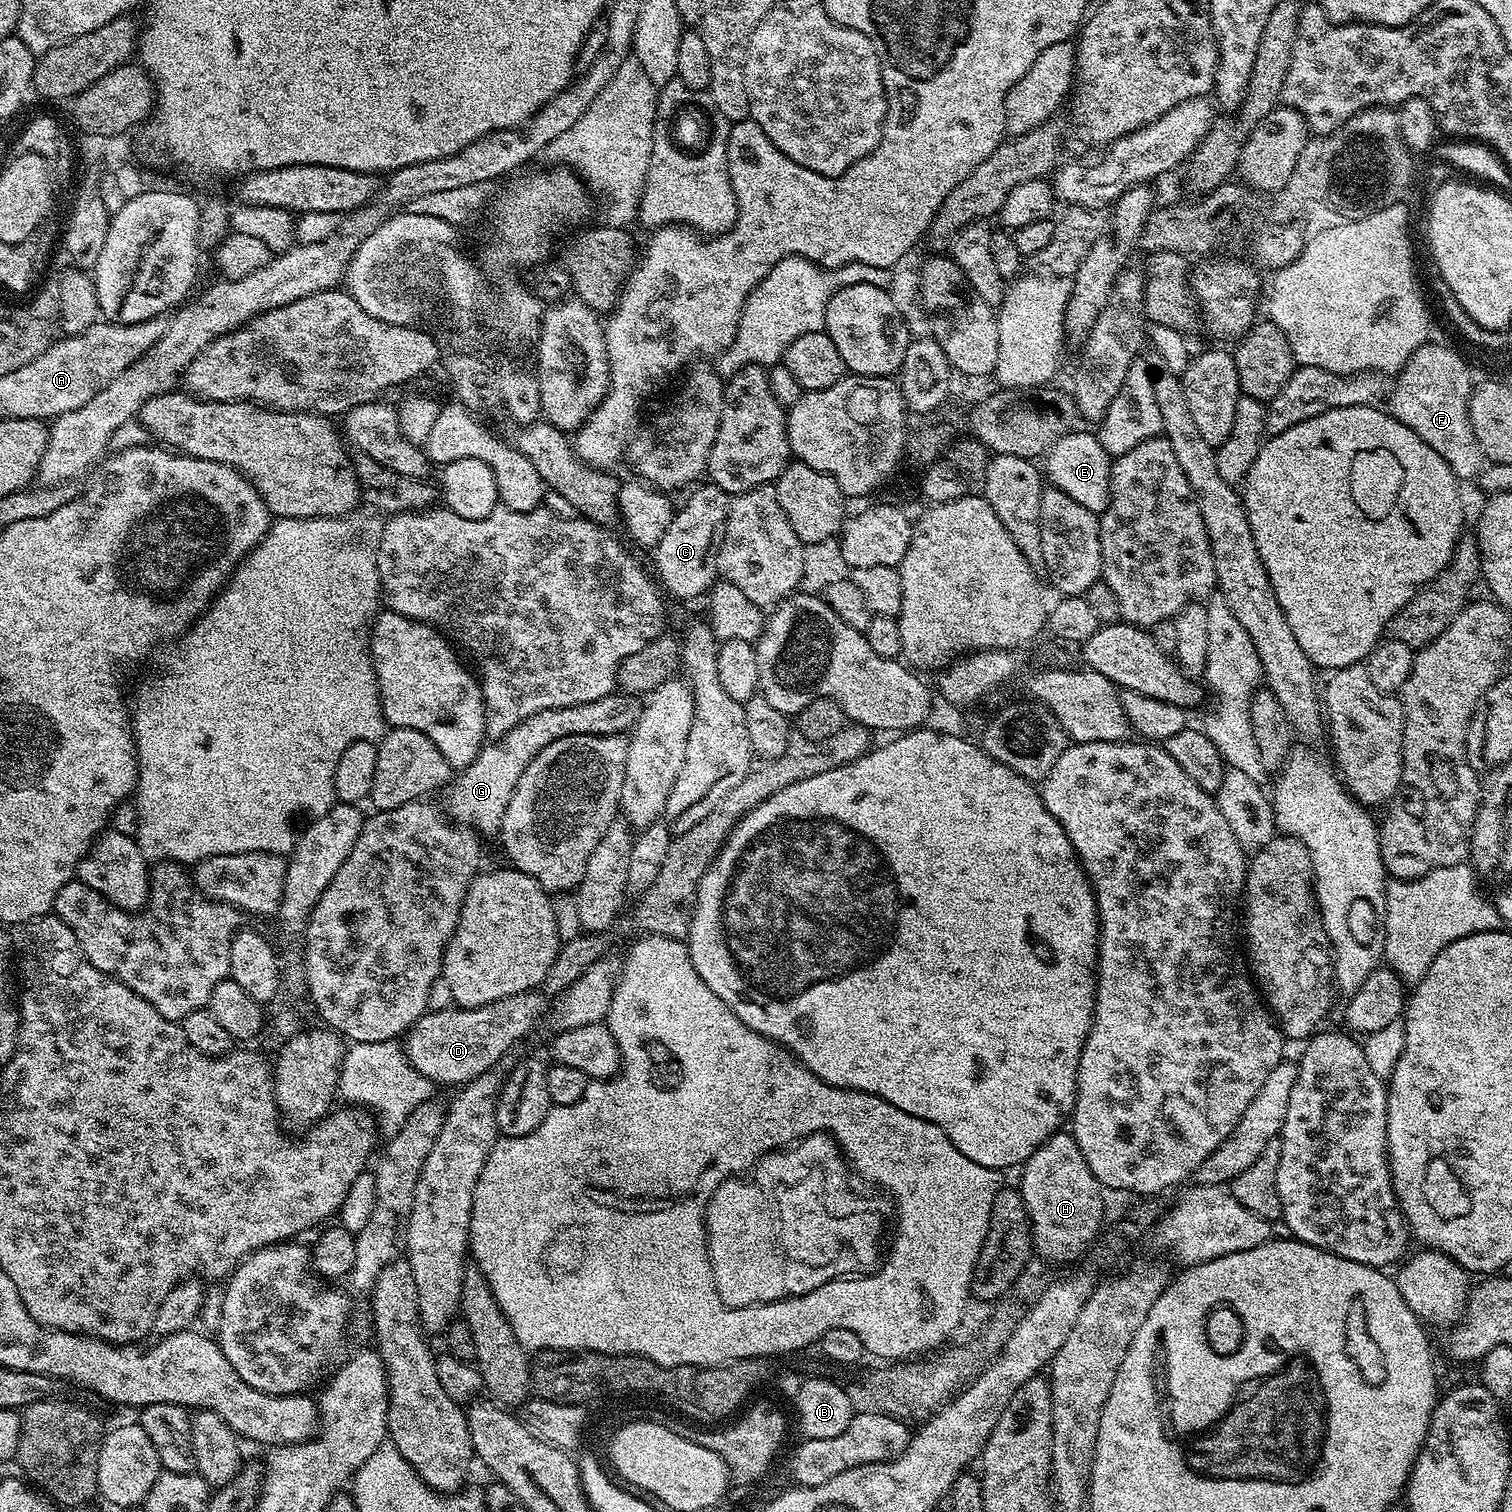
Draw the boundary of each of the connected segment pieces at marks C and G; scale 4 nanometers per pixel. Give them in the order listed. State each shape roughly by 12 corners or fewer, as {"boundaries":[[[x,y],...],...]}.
{"boundaries":[[[693,487],[654,549],[674,595],[717,579],[730,499]],[[641,701],[530,714],[443,789],[449,820],[499,837],[518,778],[558,738],[618,736]]]}

